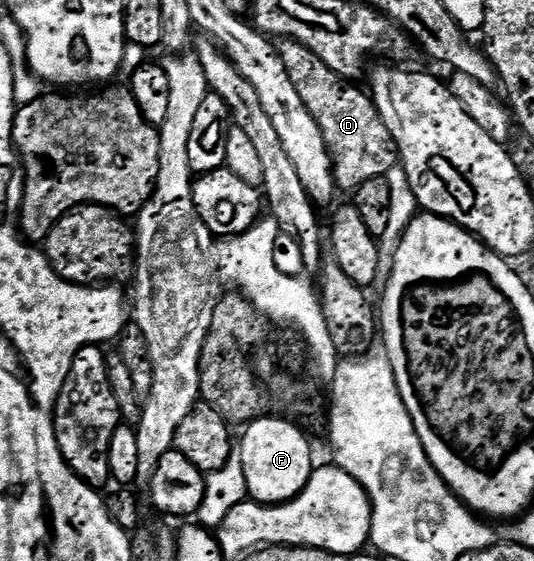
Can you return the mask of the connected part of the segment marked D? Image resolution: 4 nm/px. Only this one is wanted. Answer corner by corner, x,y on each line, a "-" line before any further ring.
285,38
279,43
280,59
286,64
290,84
302,96
302,104
320,125
320,131
328,145
332,157
332,168
337,187
341,191
355,192
366,180
387,176
398,164
396,142
390,136
376,103
367,93
359,90
359,85
342,79
335,74
310,48
293,38

